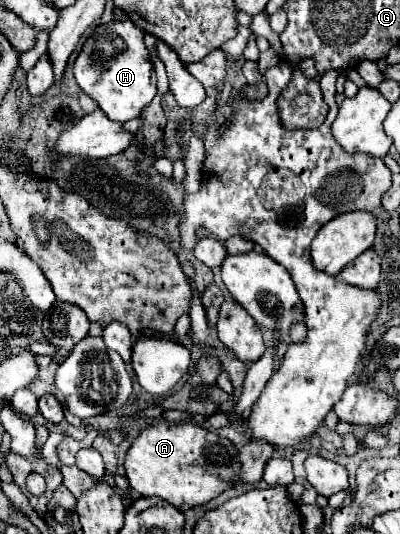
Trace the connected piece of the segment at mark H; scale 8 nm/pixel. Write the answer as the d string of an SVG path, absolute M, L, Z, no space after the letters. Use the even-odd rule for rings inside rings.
M130 19L98 25L86 39L74 63L74 77L84 93L88 93L98 107L118 123L136 119L140 111L156 95L156 73L148 49L144 45L144 31Z

